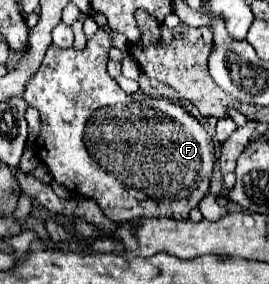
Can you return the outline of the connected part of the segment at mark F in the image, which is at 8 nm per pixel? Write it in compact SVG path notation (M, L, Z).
M98 28L98 32L92 38L88 38L84 50L58 48L56 44L50 44L48 46L48 52L46 52L46 56L44 56L38 72L28 80L26 92L24 92L26 102L40 112L40 120L42 120L42 130L40 130L40 136L36 140L36 152L38 152L40 160L48 166L54 182L66 186L72 194L88 196L88 198L96 200L100 204L102 212L112 222L122 224L122 222L136 220L136 218L160 218L160 216L176 218L176 220L186 220L188 218L188 212L198 206L198 202L204 198L204 194L208 192L208 186L210 186L210 176L212 176L212 168L214 168L214 144L212 144L212 138L202 128L202 124L190 112L184 110L182 104L178 104L174 100L168 100L168 98L152 98L152 96L146 96L142 92L136 92L136 94L122 92L120 86L116 84L116 80L106 70L110 48L112 48L112 36L104 28Z

